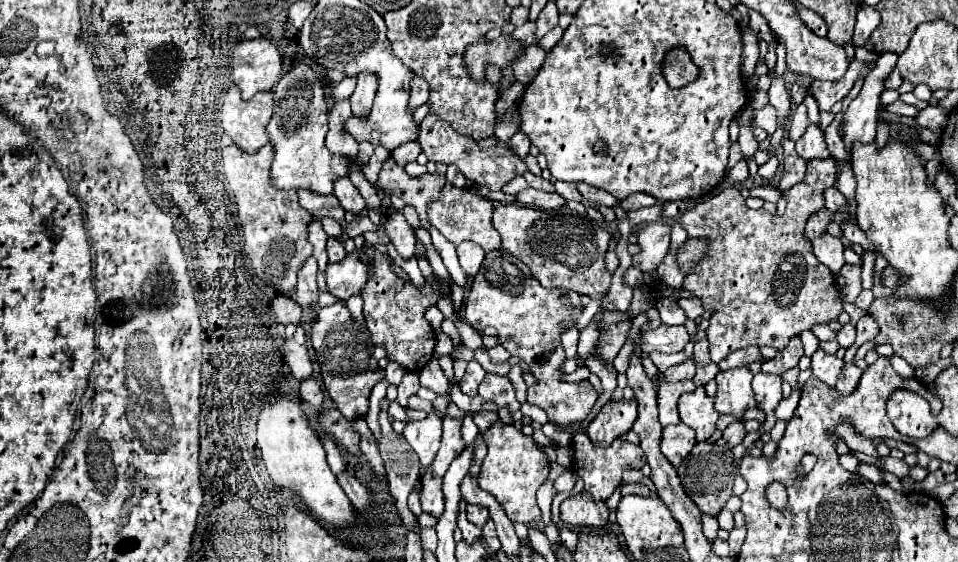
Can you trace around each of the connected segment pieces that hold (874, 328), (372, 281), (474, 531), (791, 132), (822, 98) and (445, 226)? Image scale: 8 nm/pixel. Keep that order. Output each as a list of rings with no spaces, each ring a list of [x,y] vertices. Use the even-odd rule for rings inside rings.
[[[864,315],[864,317],[856,323],[856,333],[858,333],[858,337],[856,337],[856,347],[860,347],[862,343],[866,343],[866,341],[870,341],[870,339],[874,339],[874,337],[878,335],[878,325],[876,325],[876,321],[874,321],[870,315]]]
[[[366,247],[360,253],[360,259],[366,261],[366,265],[372,265],[374,271],[368,271],[368,281],[362,289],[364,297],[364,319],[366,327],[372,335],[372,343],[376,347],[384,347],[390,361],[400,363],[408,371],[418,371],[426,367],[426,363],[434,357],[434,345],[436,345],[436,333],[426,321],[424,313],[428,307],[436,305],[440,297],[450,295],[450,281],[440,279],[434,275],[434,279],[426,279],[422,287],[416,287],[410,281],[404,281],[392,271],[392,263],[388,255],[382,255],[374,247]]]
[[[460,503],[460,515],[458,515],[458,529],[462,531],[462,539],[468,541],[468,545],[472,545],[472,541],[482,541],[482,529],[476,525],[470,525],[470,521],[466,521],[466,503]]]
[[[801,103],[797,106],[792,120],[790,122],[790,129],[788,129],[788,137],[792,139],[792,141],[796,141],[796,139],[800,139],[802,135],[804,135],[804,129],[808,127],[809,119],[807,114],[807,108],[804,103]]]
[[[854,59],[842,79],[838,79],[838,81],[818,81],[818,79],[816,79],[816,81],[812,83],[810,95],[816,99],[818,109],[820,109],[820,111],[830,111],[830,107],[832,107],[834,103],[842,101],[842,99],[850,93],[850,89],[854,87],[854,81],[858,79],[858,75],[860,75],[860,73],[862,73],[862,75],[868,75],[868,71],[870,71],[872,67],[874,67],[874,63],[866,65],[866,63]]]
[[[446,183],[442,187],[442,193],[436,201],[428,203],[428,219],[430,223],[454,245],[460,245],[462,241],[474,241],[478,243],[486,253],[500,249],[500,235],[498,231],[492,227],[492,201],[480,197],[478,193],[470,191],[470,189],[458,189],[450,183]]]

